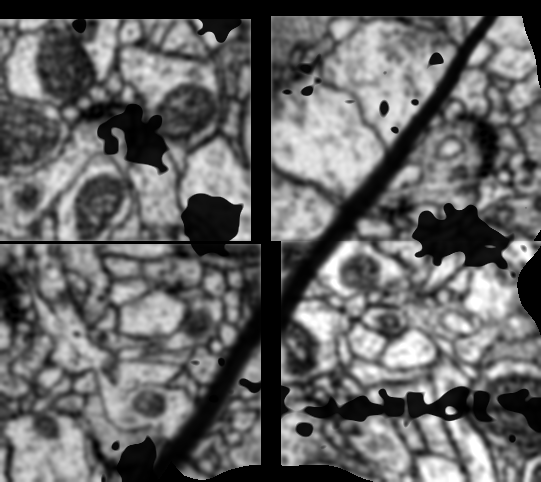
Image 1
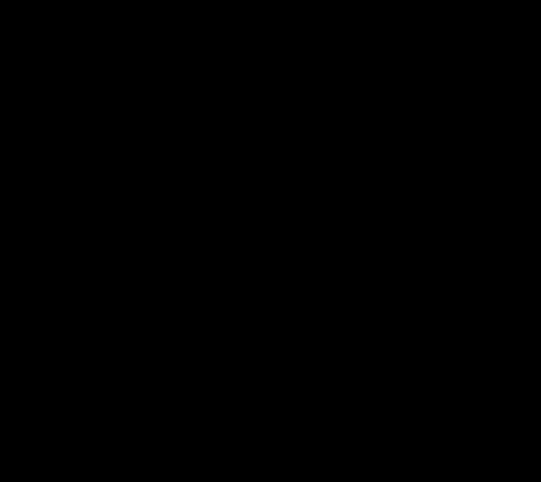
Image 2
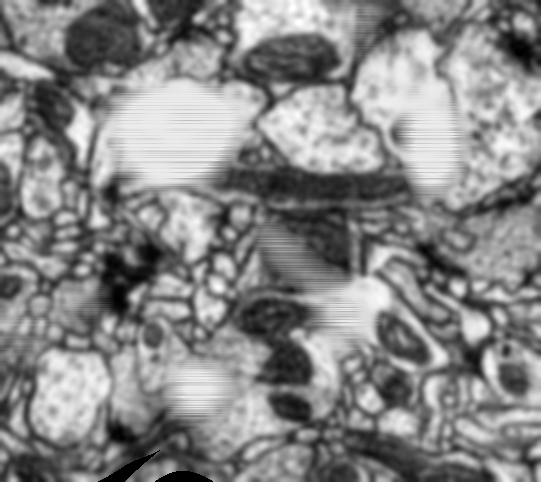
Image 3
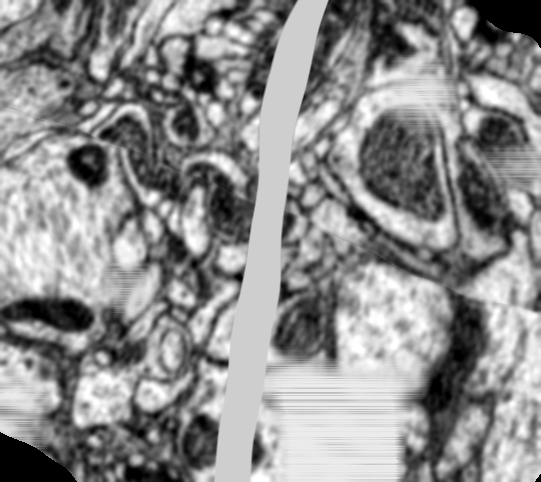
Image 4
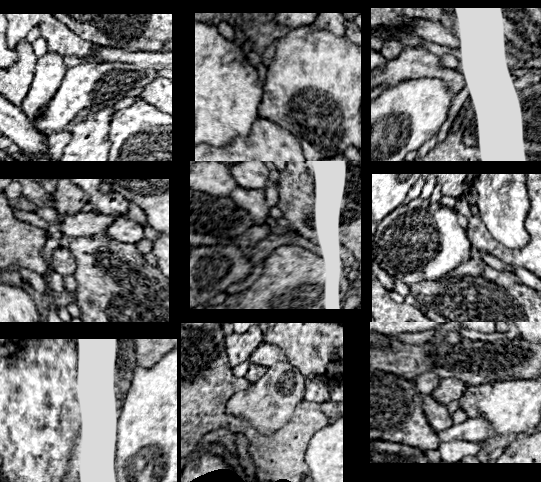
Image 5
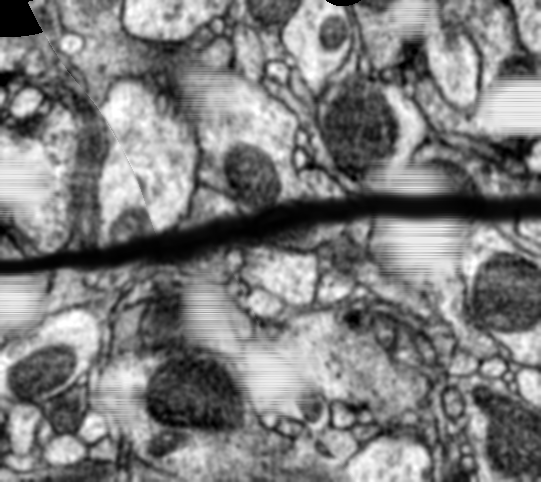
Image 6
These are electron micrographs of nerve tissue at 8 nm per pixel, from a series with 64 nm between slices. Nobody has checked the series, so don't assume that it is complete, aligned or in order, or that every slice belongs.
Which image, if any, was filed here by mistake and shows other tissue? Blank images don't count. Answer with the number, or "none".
4

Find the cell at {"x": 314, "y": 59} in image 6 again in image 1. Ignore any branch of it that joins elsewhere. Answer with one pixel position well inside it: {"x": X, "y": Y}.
{"x": 95, "y": 26}

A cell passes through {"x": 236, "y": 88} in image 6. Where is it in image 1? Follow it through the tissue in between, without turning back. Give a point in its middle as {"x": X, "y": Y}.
{"x": 182, "y": 102}

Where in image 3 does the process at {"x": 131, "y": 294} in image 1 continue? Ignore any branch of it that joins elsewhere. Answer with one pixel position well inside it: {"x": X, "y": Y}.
{"x": 151, "y": 216}

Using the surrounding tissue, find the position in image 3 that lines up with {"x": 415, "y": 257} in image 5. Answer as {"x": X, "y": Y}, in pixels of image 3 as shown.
{"x": 156, "y": 6}

